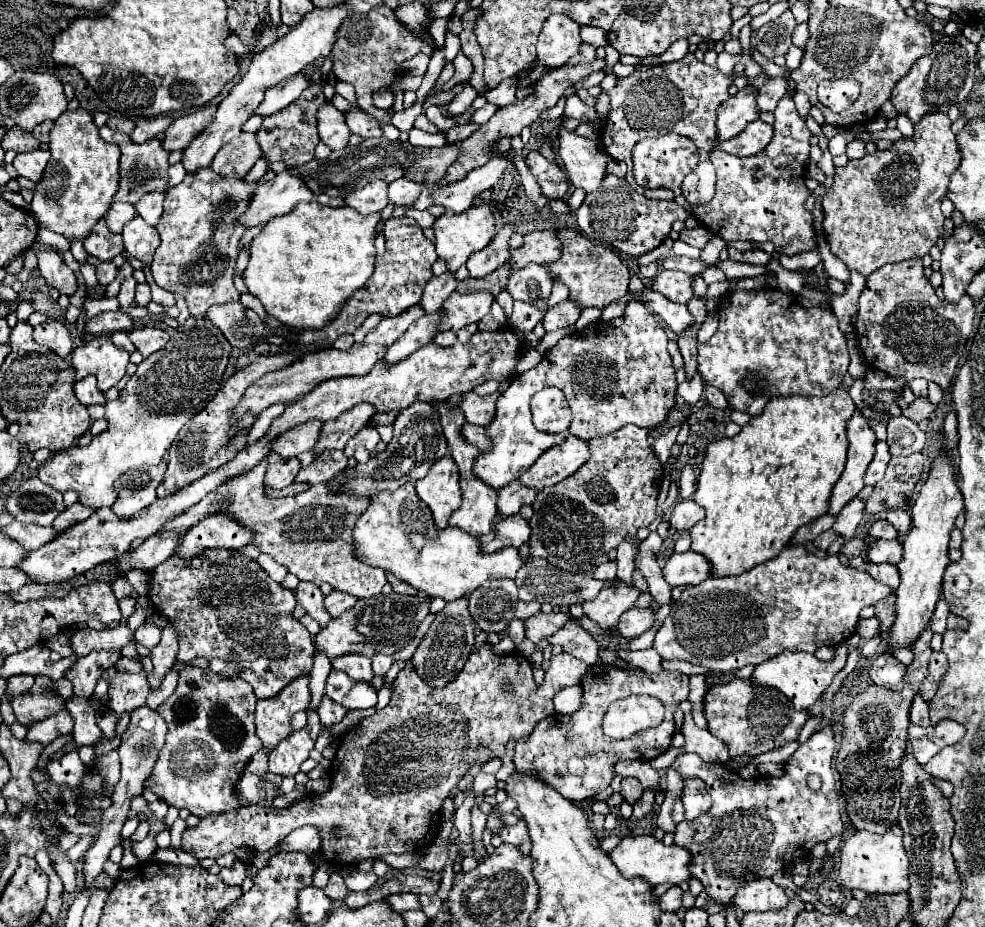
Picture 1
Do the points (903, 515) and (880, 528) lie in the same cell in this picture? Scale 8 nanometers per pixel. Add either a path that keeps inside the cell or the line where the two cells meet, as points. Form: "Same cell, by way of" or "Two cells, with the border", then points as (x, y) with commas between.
Two cells, with the border (882, 517), (885, 520), (887, 520), (887, 522), (889, 522), (889, 524), (891, 524), (893, 528), (895, 528), (899, 538)

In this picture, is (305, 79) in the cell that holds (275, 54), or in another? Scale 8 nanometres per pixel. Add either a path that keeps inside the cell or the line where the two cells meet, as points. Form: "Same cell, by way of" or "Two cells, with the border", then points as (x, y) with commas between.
Two cells, with the border (257, 110), (262, 99), (265, 97), (266, 91), (271, 86), (276, 86), (279, 82), (284, 81), (285, 78), (292, 77), (297, 72), (307, 70)

